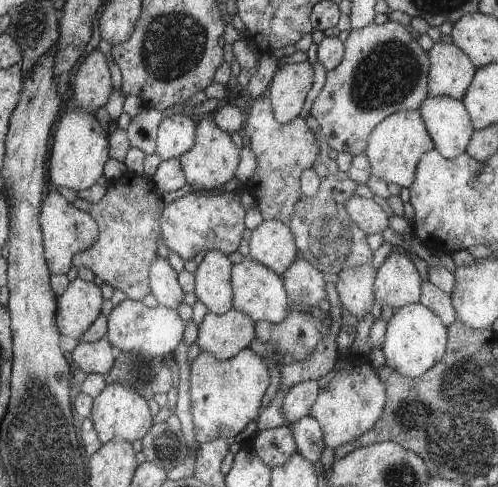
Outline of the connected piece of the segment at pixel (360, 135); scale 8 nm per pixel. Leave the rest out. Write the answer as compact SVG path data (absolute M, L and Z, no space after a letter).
M388 21L378 25L373 22L361 30L351 30L344 42L343 62L331 72L326 72L325 84L311 106L310 115L319 122L321 133L331 150L347 152L353 157L365 154L371 132L382 120L396 112L417 110L422 106L423 100L427 99L427 70L427 52L413 40L411 32L401 23Z

